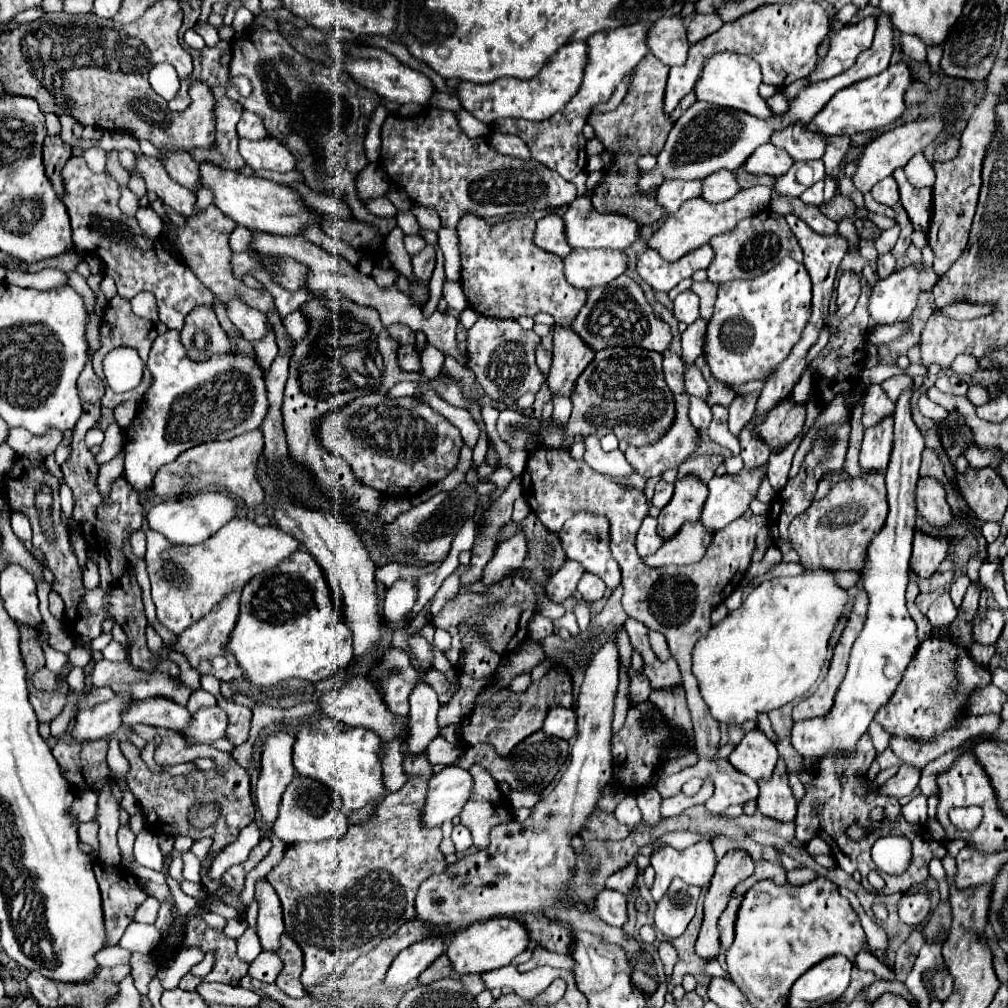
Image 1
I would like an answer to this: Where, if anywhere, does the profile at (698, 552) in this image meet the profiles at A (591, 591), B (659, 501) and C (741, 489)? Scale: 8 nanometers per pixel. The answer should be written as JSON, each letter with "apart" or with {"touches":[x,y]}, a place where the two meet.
{"A":"apart","B":"apart","C":{"touches":[705,527]}}

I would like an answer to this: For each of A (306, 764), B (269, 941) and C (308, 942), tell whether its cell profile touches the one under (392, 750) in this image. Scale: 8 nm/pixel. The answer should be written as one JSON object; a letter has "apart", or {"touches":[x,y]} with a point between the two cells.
{"A":{"touches":[381,769]},"B":"apart","C":{"touches":[406,773]}}

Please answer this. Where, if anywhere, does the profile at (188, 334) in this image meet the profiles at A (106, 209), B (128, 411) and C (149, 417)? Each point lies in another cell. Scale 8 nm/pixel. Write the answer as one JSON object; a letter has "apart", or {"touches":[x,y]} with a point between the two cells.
{"A":{"touches":[190,310]},"B":"apart","C":{"touches":[198,360]}}

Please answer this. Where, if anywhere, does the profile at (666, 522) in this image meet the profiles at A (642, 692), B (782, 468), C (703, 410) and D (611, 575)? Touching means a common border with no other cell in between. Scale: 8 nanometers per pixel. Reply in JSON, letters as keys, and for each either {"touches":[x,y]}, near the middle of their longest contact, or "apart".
{"A":"apart","B":"apart","C":"apart","D":"apart"}

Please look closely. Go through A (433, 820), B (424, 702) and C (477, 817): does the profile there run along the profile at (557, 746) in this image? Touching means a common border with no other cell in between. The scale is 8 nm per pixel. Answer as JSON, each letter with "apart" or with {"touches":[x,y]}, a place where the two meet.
{"A":{"touches":[460,767]},"B":"apart","C":{"touches":[486,771]}}

